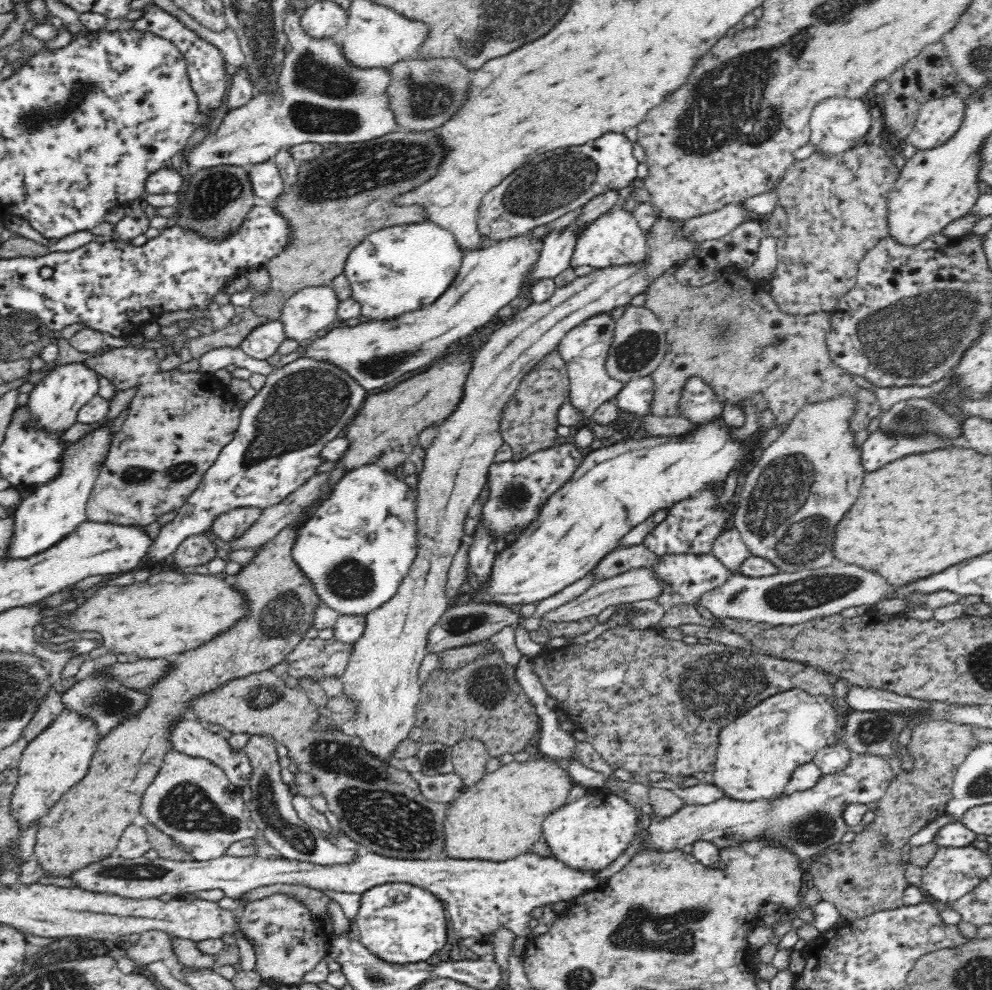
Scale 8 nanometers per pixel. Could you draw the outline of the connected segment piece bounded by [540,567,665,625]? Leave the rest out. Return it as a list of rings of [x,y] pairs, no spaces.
[[[637,568],[623,572],[612,578],[599,580],[594,586],[590,586],[580,597],[570,600],[568,604],[562,604],[555,610],[546,612],[541,618],[541,625],[551,622],[574,622],[586,616],[598,615],[609,606],[623,603],[634,603],[642,600],[658,599],[665,592],[662,583],[658,581],[652,568]]]

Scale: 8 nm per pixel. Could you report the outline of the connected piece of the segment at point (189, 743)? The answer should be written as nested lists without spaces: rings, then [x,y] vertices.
[[[189,715],[188,718],[182,717],[182,720],[178,720],[176,724],[172,724],[169,736],[170,743],[172,743],[172,747],[174,747],[177,752],[211,760],[212,763],[224,769],[224,773],[226,773],[230,782],[239,789],[249,785],[252,765],[246,752],[244,752],[244,750],[234,751],[224,737],[218,733],[212,733],[205,727],[205,724],[203,724],[201,720],[197,720]]]

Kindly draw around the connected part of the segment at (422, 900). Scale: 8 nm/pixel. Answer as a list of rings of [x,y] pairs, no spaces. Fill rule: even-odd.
[[[392,882],[369,888],[361,894],[359,911],[354,918],[353,927],[360,935],[360,943],[381,960],[394,964],[425,962],[436,957],[436,952],[447,944],[447,923],[444,903],[428,889],[414,884]]]

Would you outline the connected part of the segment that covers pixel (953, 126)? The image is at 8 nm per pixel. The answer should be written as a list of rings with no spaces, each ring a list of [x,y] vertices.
[[[955,93],[932,99],[920,106],[919,116],[905,143],[931,149],[950,140],[964,121],[963,98]]]

